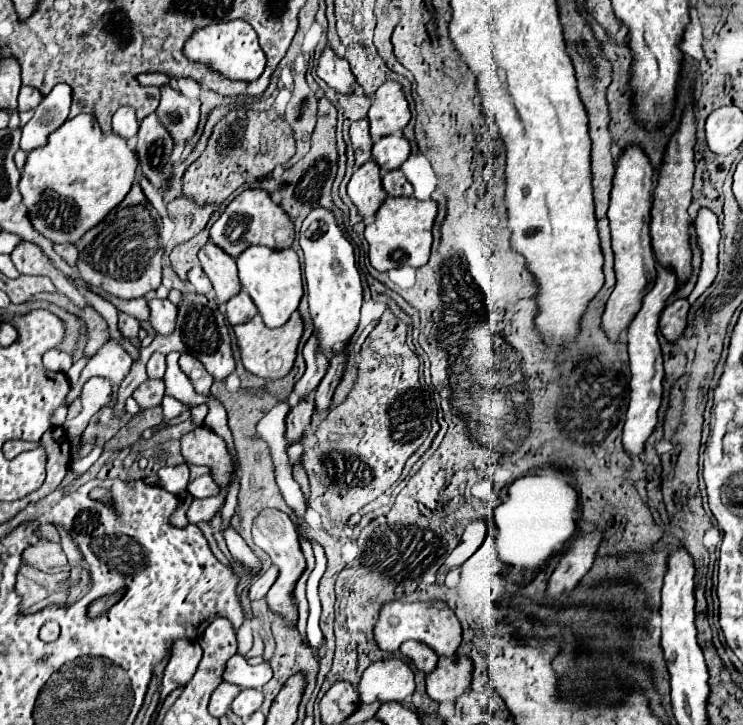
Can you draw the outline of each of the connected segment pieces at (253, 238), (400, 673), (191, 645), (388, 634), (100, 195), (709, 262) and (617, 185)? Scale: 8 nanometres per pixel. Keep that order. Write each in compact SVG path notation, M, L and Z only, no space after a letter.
M246 189L242 191L226 211L218 217L218 221L210 229L210 241L218 245L224 253L236 259L242 251L252 245L266 245L270 249L288 249L294 241L294 225L290 223L288 215L272 203L268 191L264 189Z
M400 659L372 663L360 681L360 701L404 703L414 693L414 673Z
M180 639L180 643L174 643L172 657L170 657L168 665L166 665L162 685L160 685L160 699L162 701L176 687L184 687L192 679L192 675L198 669L200 659L202 659L202 651L198 647L198 641Z
M390 601L380 611L378 623L374 625L374 637L380 649L386 653L396 653L404 641L412 639L432 647L432 651L438 657L452 657L462 641L462 629L452 609L448 609L446 603L442 601L420 601L420 603Z
M84 113L74 119L68 119L62 127L50 133L48 143L44 147L38 147L28 153L28 159L20 173L18 189L22 195L22 203L28 209L32 227L52 243L74 245L76 241L80 241L84 231L96 227L126 197L126 193L134 183L136 165L138 161L134 153L128 149L126 141L114 133L102 133L94 115Z
M700 209L696 217L696 233L702 249L702 271L698 275L698 283L688 297L688 303L694 305L696 299L714 283L718 275L718 243L720 243L720 227L718 217L710 209Z
M626 147L616 163L614 187L610 193L610 231L614 249L616 287L602 315L602 331L608 341L622 343L624 335L640 311L642 299L656 279L656 259L650 247L650 199L652 199L652 165L640 147Z

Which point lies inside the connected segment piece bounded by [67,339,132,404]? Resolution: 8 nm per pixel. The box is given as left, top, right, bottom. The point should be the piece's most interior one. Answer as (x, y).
(112, 362)

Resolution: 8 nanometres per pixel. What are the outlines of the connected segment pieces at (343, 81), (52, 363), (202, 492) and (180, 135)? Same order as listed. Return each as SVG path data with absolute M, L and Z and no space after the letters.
M326 47L320 61L318 61L318 77L324 79L332 89L336 89L342 95L350 95L354 93L356 87L356 79L350 71L350 65L346 63L346 59L336 57L336 53Z
M50 349L44 353L44 367L48 371L60 371L66 373L72 365L72 355L60 351L60 349Z
M202 475L188 483L188 493L192 497L212 497L212 495L218 495L218 491L220 491L220 487L212 479L212 475Z
M166 85L162 89L162 99L156 109L156 115L160 123L168 127L168 133L172 135L174 145L186 145L198 129L200 103L190 101L180 91Z

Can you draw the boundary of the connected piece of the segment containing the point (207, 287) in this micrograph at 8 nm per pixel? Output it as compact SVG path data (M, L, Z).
M194 267L194 269L188 271L188 283L194 287L196 293L202 293L202 295L212 293L212 285L208 283L208 277L204 275L202 267Z

